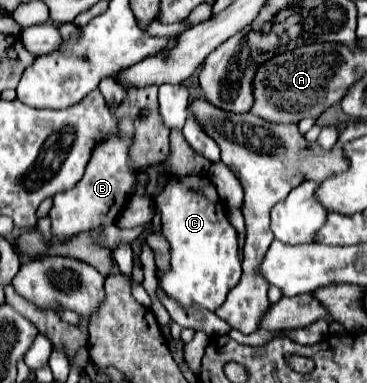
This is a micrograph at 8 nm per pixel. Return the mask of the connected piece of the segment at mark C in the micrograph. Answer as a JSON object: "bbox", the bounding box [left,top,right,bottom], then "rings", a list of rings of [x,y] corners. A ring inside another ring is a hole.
{"bbox":[154,176,242,310],"rings":[[[168,176],[160,194],[154,198],[162,218],[162,234],[170,244],[170,270],[160,278],[160,290],[176,300],[182,308],[200,304],[216,310],[224,304],[226,294],[238,284],[242,276],[238,256],[238,234],[228,220],[228,212],[216,194],[208,176]]]}

